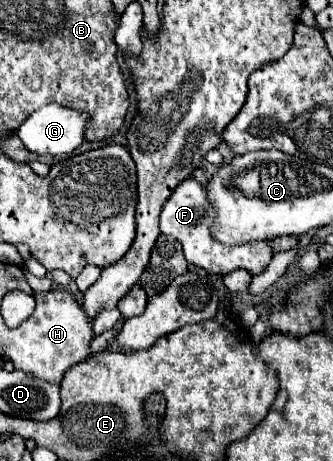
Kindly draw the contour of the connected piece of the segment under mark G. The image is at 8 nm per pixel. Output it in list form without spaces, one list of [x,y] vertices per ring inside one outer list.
[[[48,104],[44,108],[38,108],[32,116],[28,116],[28,120],[20,124],[16,134],[20,136],[22,144],[34,154],[64,156],[64,154],[72,154],[84,142],[84,130],[90,124],[90,118],[92,116],[88,116],[88,112],[64,108],[60,104]]]

